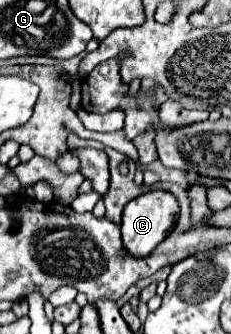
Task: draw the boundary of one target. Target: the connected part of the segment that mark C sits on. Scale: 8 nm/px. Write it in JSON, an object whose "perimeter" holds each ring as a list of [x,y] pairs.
{"perimeter":[[[154,190],[154,192],[146,192],[134,200],[130,200],[124,208],[122,214],[122,242],[124,248],[130,256],[138,258],[138,256],[148,256],[176,226],[176,218],[178,218],[178,202],[170,192],[162,192],[162,190]]]}

